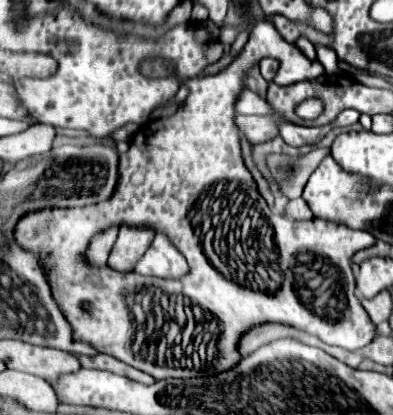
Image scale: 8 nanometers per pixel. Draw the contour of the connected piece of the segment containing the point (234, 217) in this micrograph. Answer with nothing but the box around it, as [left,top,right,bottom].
[16,18,376,380]

